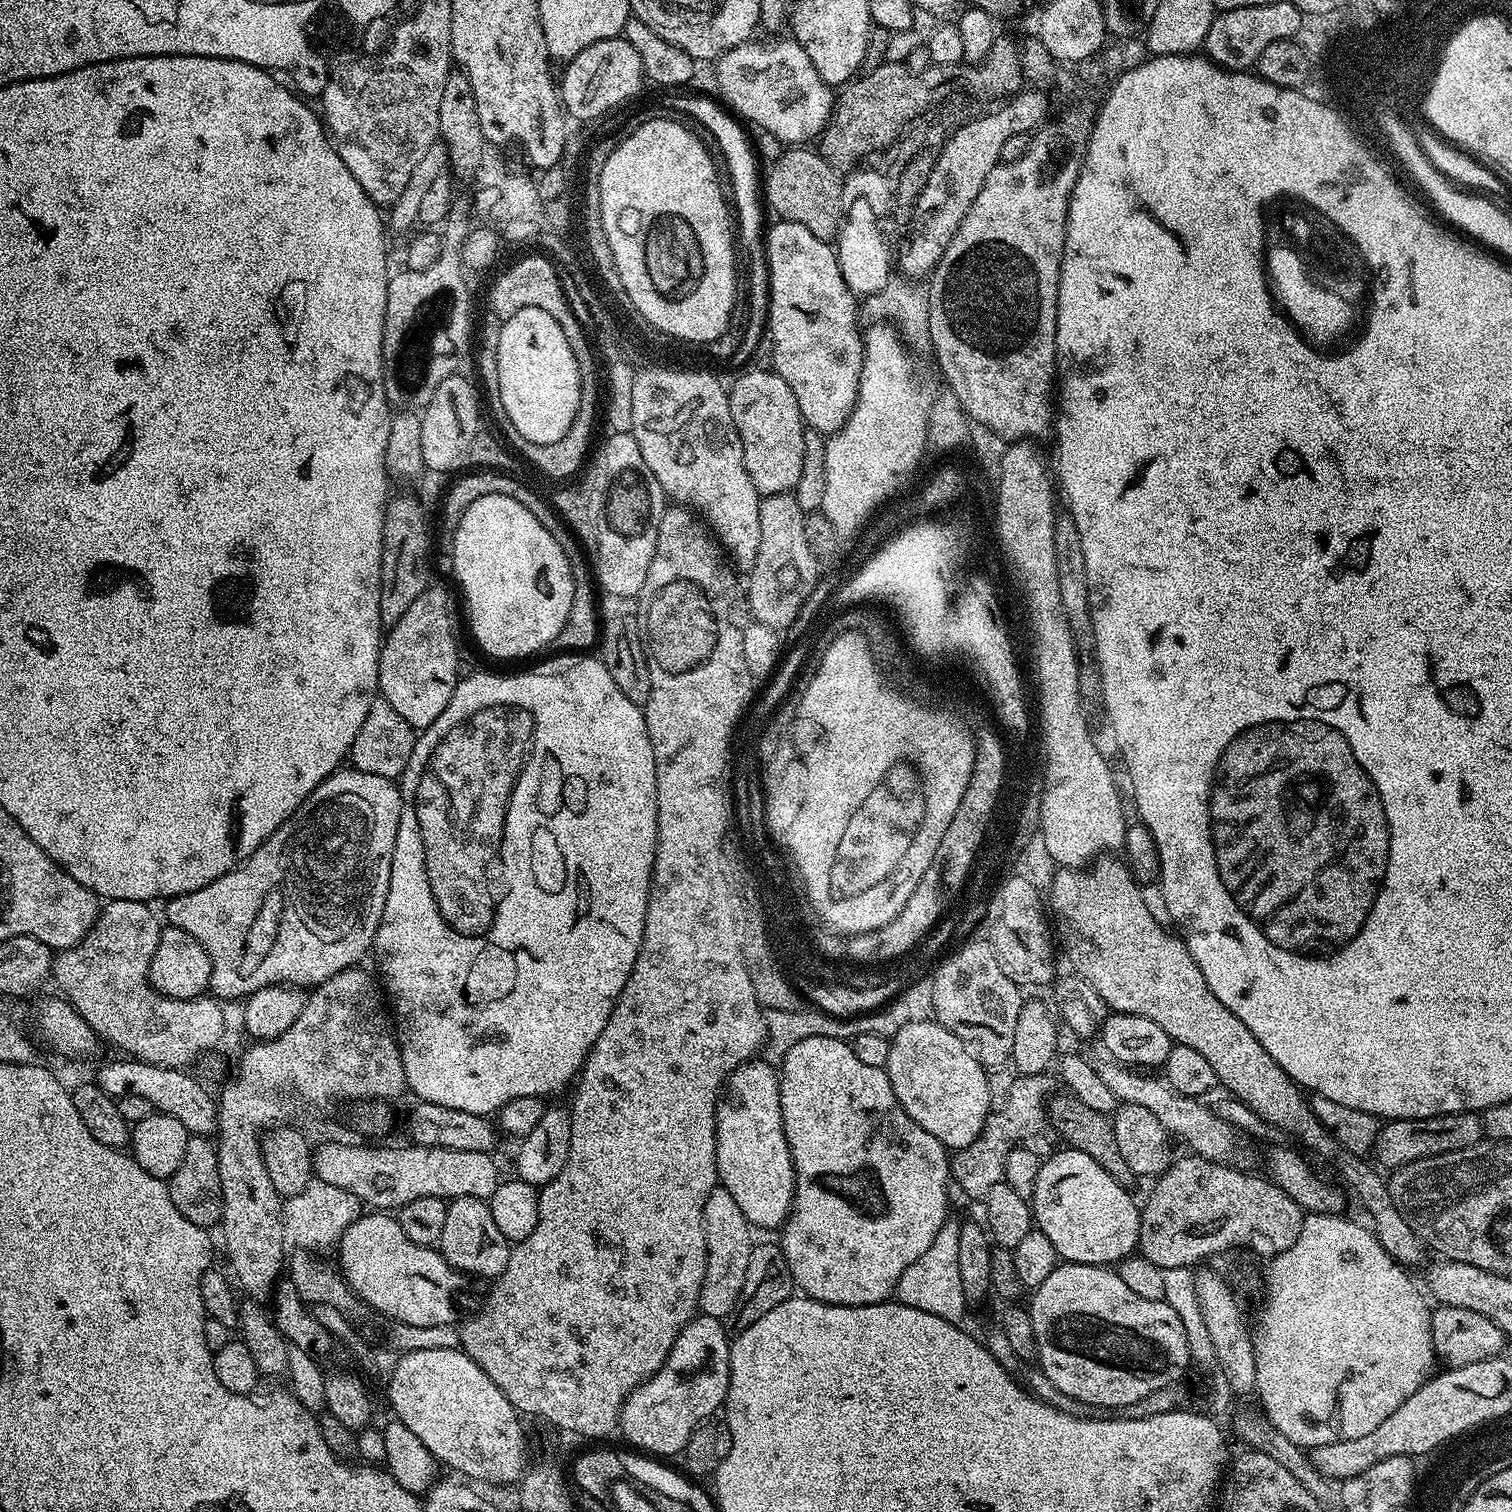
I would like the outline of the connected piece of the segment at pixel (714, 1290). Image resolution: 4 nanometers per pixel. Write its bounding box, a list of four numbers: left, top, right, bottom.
[699,1186,754,1318]

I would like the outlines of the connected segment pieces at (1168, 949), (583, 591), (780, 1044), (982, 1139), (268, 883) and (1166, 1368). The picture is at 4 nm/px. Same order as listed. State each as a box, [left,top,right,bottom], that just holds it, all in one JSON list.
[[1046,858,1426,1266],[502,479,602,654],[762,979,934,1066],[950,1073,1057,1202],[162,770,404,1002],[1030,1263,1190,1410]]

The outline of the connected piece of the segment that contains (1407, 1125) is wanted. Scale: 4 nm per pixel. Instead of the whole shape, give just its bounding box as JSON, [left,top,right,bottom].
[1375,1112,1484,1170]

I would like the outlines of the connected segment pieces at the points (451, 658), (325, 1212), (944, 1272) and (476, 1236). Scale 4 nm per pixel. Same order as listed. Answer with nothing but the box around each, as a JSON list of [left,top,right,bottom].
[[379,586,461,730],[283,1177,364,1250],[894,1220,970,1325],[438,1196,510,1278]]

